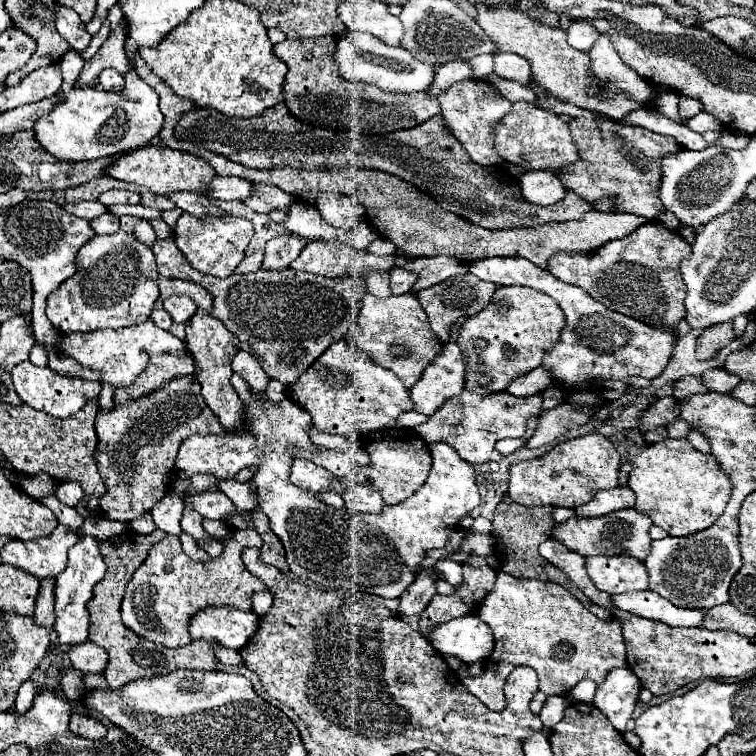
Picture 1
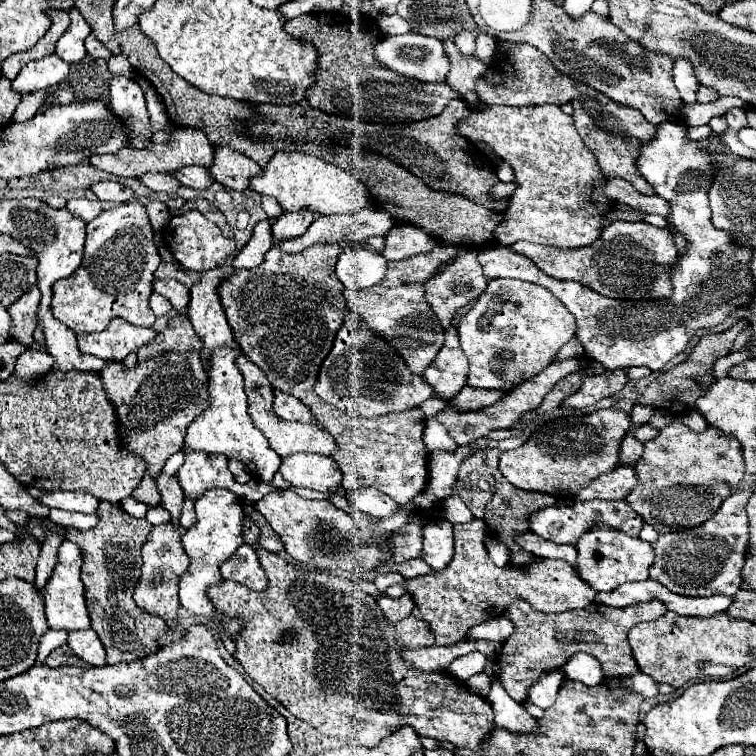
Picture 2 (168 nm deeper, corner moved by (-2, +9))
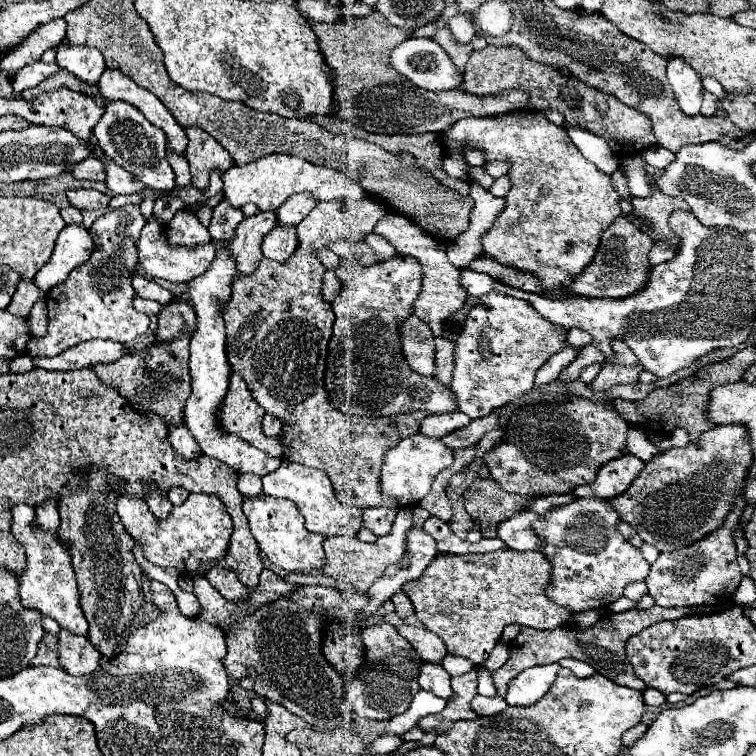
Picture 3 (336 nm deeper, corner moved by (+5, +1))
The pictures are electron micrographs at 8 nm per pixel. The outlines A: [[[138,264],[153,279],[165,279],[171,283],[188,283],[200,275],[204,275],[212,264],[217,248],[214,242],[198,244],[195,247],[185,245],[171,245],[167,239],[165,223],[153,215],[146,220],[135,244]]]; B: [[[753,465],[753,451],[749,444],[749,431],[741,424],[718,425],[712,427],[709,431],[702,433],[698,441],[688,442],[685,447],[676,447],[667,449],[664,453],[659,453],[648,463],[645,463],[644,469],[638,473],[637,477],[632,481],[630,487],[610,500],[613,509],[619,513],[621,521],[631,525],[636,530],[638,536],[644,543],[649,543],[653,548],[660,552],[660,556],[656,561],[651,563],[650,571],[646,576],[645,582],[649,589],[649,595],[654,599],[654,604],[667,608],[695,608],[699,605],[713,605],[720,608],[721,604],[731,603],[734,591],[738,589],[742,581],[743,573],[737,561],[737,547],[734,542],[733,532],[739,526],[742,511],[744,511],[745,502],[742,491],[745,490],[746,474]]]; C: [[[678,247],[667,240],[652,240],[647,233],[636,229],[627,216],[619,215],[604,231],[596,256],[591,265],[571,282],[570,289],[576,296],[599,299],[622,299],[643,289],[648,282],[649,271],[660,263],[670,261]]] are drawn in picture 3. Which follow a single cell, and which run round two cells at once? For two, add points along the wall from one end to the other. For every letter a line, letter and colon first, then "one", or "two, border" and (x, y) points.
A: one
B: two, border (741, 493), (736, 496), (723, 523), (713, 531), (689, 545), (660, 553)
C: two, border (654, 240), (647, 255), (650, 268)

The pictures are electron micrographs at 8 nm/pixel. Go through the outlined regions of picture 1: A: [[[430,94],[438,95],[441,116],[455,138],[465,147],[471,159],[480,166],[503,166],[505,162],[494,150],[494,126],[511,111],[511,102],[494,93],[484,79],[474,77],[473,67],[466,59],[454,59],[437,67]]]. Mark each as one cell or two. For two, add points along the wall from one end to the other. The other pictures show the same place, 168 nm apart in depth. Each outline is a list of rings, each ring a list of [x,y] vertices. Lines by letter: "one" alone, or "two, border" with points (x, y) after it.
A: two, border (474, 78), (455, 81), (437, 94)

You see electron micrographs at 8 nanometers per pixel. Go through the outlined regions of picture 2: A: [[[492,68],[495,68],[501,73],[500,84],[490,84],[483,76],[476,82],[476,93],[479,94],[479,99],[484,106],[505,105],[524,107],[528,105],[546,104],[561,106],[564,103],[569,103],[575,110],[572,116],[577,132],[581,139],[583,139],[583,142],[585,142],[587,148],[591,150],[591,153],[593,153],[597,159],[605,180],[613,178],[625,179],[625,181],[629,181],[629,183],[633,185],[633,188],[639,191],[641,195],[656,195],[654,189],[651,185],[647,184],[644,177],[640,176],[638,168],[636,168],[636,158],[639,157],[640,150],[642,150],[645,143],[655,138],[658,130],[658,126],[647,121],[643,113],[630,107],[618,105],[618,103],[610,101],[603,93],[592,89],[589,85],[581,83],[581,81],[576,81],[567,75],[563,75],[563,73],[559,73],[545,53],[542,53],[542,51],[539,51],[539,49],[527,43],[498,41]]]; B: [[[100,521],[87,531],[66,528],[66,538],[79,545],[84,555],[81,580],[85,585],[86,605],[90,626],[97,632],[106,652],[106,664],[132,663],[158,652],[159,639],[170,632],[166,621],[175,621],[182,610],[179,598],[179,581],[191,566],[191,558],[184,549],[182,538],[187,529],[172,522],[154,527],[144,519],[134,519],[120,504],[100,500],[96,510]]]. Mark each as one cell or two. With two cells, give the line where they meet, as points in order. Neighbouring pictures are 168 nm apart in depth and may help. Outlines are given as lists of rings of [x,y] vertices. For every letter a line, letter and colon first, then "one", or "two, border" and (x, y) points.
A: one
B: two, border (153, 526), (140, 548), (141, 566), (132, 599), (148, 614), (165, 621)

